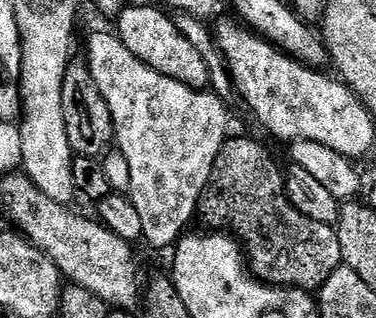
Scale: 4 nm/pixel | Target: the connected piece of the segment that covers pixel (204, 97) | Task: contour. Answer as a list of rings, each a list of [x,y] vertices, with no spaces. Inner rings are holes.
[[[113,31],[92,33],[86,44],[84,60],[90,66],[92,78],[96,78],[100,86],[100,94],[104,94],[104,102],[108,102],[117,151],[128,158],[128,166],[132,170],[128,195],[140,213],[142,240],[154,248],[173,249],[191,227],[190,219],[195,219],[202,192],[208,186],[208,178],[216,162],[216,154],[220,154],[222,145],[228,139],[227,101],[213,91],[189,88],[152,70],[152,66],[140,62],[140,58],[136,58],[136,54],[132,54],[132,50],[128,50],[128,46],[124,46]]]

